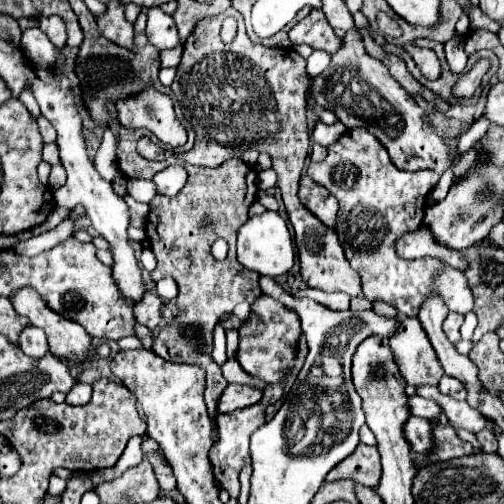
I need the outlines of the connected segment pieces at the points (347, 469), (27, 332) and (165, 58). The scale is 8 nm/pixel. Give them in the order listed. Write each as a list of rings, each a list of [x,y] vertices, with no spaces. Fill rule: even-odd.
[[[359,443],[355,453],[351,453],[351,457],[343,459],[339,465],[335,465],[335,469],[331,469],[327,481],[347,479],[347,477],[369,489],[377,489],[381,479],[381,461],[377,447],[373,449],[365,443]]]
[[[29,325],[27,329],[23,329],[21,333],[21,351],[29,357],[41,359],[49,353],[49,345],[47,345],[47,337],[43,333],[43,329]]]
[[[181,47],[161,53],[161,63],[163,63],[163,67],[177,67],[177,65],[179,65],[179,59],[181,59]]]

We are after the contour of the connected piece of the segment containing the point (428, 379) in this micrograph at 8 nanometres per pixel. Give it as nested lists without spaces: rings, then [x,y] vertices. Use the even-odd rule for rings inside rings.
[[[401,319],[395,333],[389,337],[389,345],[395,363],[409,385],[437,385],[445,375],[435,351],[431,349],[429,337],[423,333],[417,319]]]

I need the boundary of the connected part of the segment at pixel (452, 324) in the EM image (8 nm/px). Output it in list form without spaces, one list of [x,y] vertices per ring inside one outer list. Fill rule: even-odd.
[[[449,313],[447,319],[443,321],[443,331],[445,331],[445,335],[447,335],[447,339],[451,343],[457,343],[461,339],[461,335],[459,335],[461,323],[463,323],[463,315],[461,313]]]

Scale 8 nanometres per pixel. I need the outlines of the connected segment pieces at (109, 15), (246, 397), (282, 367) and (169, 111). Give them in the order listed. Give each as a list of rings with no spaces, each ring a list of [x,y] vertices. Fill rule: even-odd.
[[[113,1],[111,5],[107,5],[107,13],[97,17],[99,29],[101,33],[115,45],[125,47],[125,49],[133,49],[133,23],[129,23],[123,15],[123,7],[119,5],[119,1]]]
[[[227,385],[223,395],[219,397],[217,411],[219,413],[231,413],[231,411],[237,411],[237,409],[251,407],[251,405],[259,403],[259,399],[261,399],[261,391],[255,389],[255,387]]]
[[[261,295],[259,301],[253,305],[253,315],[245,325],[239,329],[239,351],[237,361],[245,373],[263,379],[269,385],[281,383],[285,373],[295,365],[295,345],[301,335],[301,321],[299,315],[285,307],[281,301]]]
[[[145,87],[127,99],[119,99],[117,111],[123,127],[147,129],[159,137],[161,143],[171,147],[181,147],[187,143],[187,131],[175,117],[173,101],[155,87]]]

